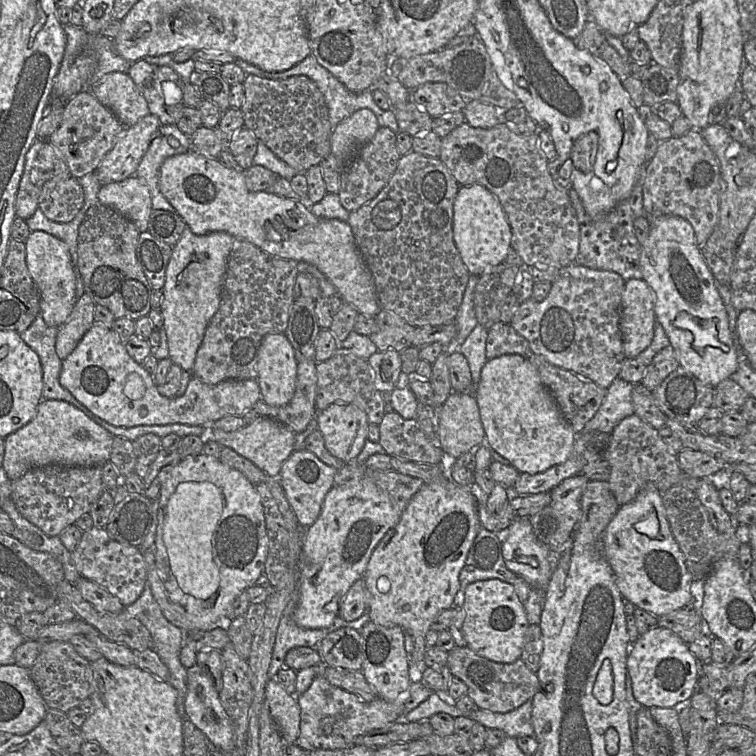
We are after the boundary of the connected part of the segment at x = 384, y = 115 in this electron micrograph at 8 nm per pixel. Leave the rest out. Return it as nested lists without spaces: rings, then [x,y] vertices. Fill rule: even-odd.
[[[312,54],[307,56],[302,62],[298,63],[291,69],[283,72],[265,72],[260,68],[252,64],[249,64],[241,59],[237,59],[235,62],[232,62],[232,63],[237,64],[245,72],[246,75],[256,75],[262,78],[272,79],[272,80],[284,80],[293,76],[307,76],[308,78],[313,80],[325,98],[325,102],[328,108],[330,122],[332,124],[333,131],[335,127],[338,124],[340,124],[341,121],[351,116],[354,112],[360,109],[369,109],[377,117],[380,127],[388,127],[394,133],[396,133],[396,135],[397,133],[399,133],[399,127],[398,127],[398,123],[397,123],[394,111],[392,109],[382,110],[375,103],[373,98],[374,90],[367,89],[360,93],[353,93],[349,91],[346,88],[346,86],[342,82],[340,82],[332,73],[330,73],[326,68],[320,65],[317,59],[315,58],[315,56],[313,56]]]

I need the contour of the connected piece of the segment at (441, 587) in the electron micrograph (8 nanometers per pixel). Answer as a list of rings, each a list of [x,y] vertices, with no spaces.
[[[455,481],[424,483],[409,501],[398,523],[381,539],[367,564],[363,580],[369,594],[367,614],[370,621],[381,626],[399,626],[409,632],[414,641],[409,666],[416,666],[422,673],[427,668],[424,662],[425,635],[442,611],[454,607],[460,588],[460,571],[481,528],[477,503],[470,487],[460,486]]]

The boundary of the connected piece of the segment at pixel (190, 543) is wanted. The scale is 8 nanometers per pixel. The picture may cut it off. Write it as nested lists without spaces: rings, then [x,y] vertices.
[[[204,481],[180,483],[166,507],[163,541],[171,572],[180,589],[198,599],[208,599],[219,588],[219,571],[213,559],[212,538],[222,512],[220,488]]]

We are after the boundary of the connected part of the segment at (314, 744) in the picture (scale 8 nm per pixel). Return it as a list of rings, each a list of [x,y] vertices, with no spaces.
[[[317,675],[307,691],[295,696],[300,709],[299,735],[295,743],[305,751],[350,748],[354,746],[354,740],[359,735],[403,720],[403,716],[427,700],[432,693],[419,681],[411,683],[408,690],[392,702],[381,698],[366,701],[332,686],[325,678]]]

